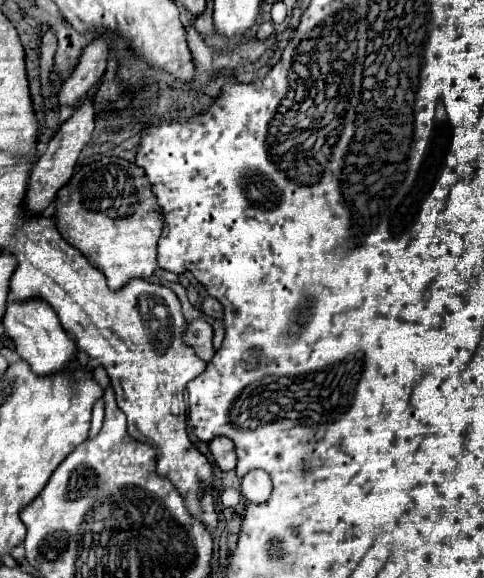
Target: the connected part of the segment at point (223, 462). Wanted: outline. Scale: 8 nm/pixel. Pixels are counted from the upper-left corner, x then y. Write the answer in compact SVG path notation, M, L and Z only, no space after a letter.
M214 438L214 442L210 442L210 448L214 448L214 462L222 472L236 468L234 444L228 438Z

